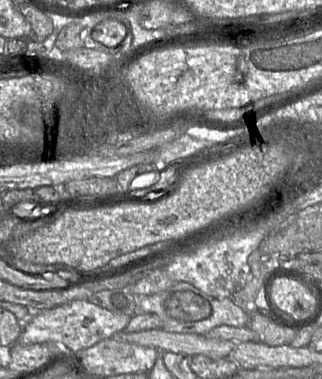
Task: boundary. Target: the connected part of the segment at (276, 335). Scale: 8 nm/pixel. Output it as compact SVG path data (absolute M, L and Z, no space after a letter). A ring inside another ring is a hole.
M255 304L255 311L250 313L250 321L247 327L257 334L257 341L270 346L290 345L297 332L281 327L272 322L265 312L260 312Z

